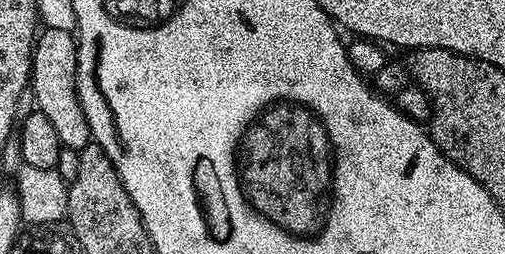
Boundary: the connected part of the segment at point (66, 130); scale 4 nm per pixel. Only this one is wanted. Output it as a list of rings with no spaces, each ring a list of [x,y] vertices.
[[[43,28],[35,41],[35,51],[31,53],[30,91],[35,91],[34,107],[45,118],[49,118],[53,130],[57,130],[60,145],[65,148],[81,149],[92,143],[89,122],[85,110],[81,110],[77,90],[77,40],[65,30]]]

